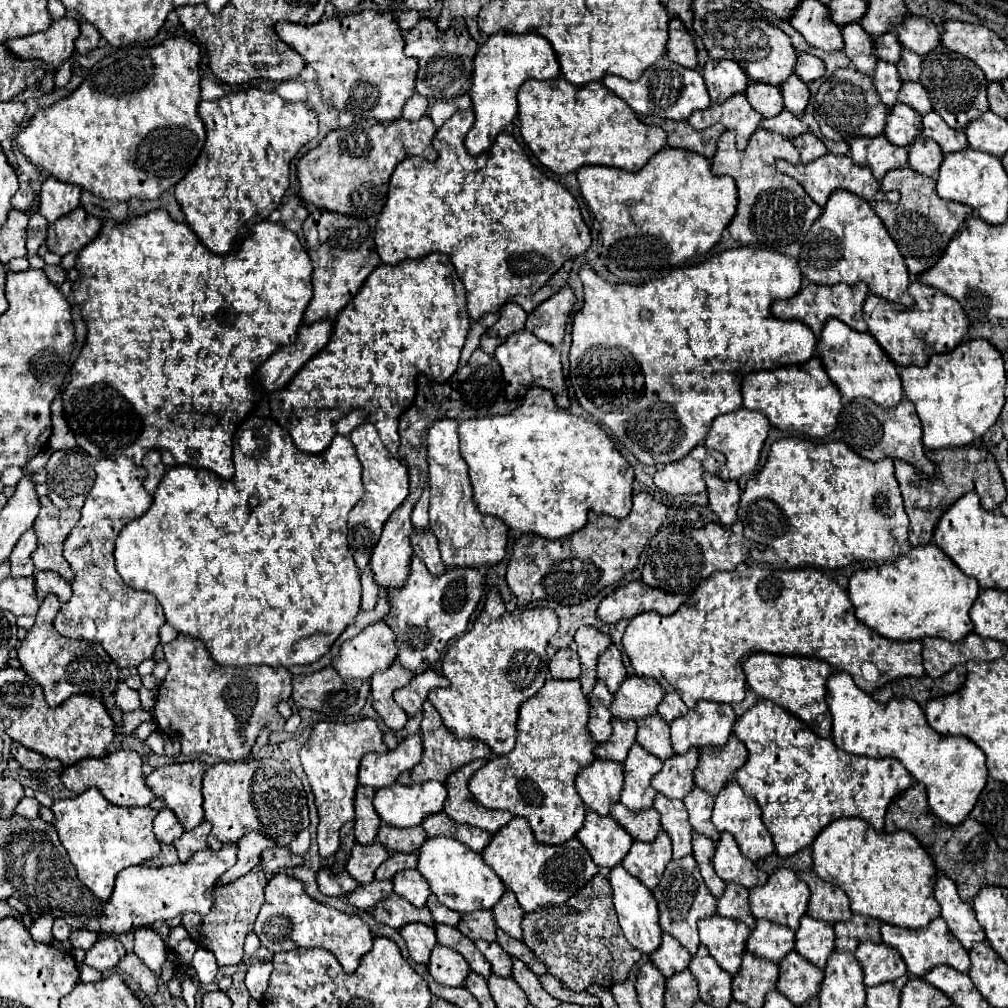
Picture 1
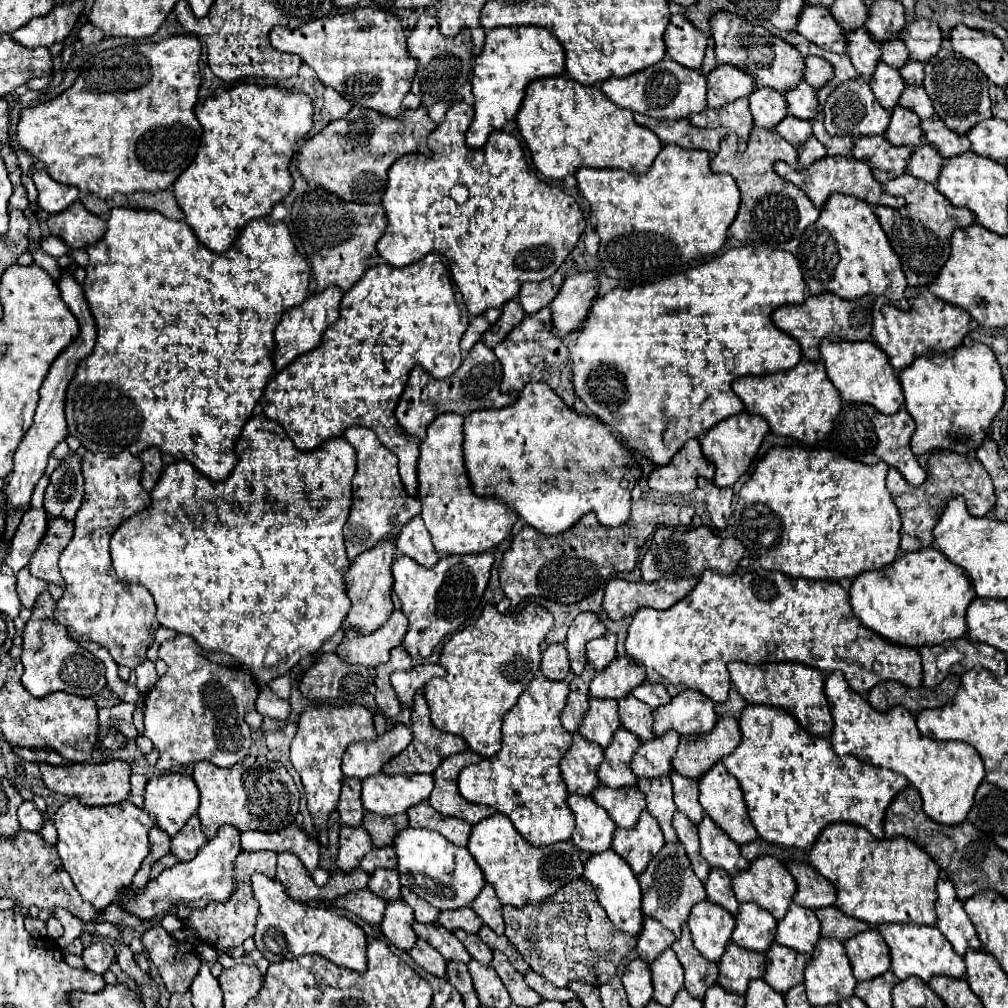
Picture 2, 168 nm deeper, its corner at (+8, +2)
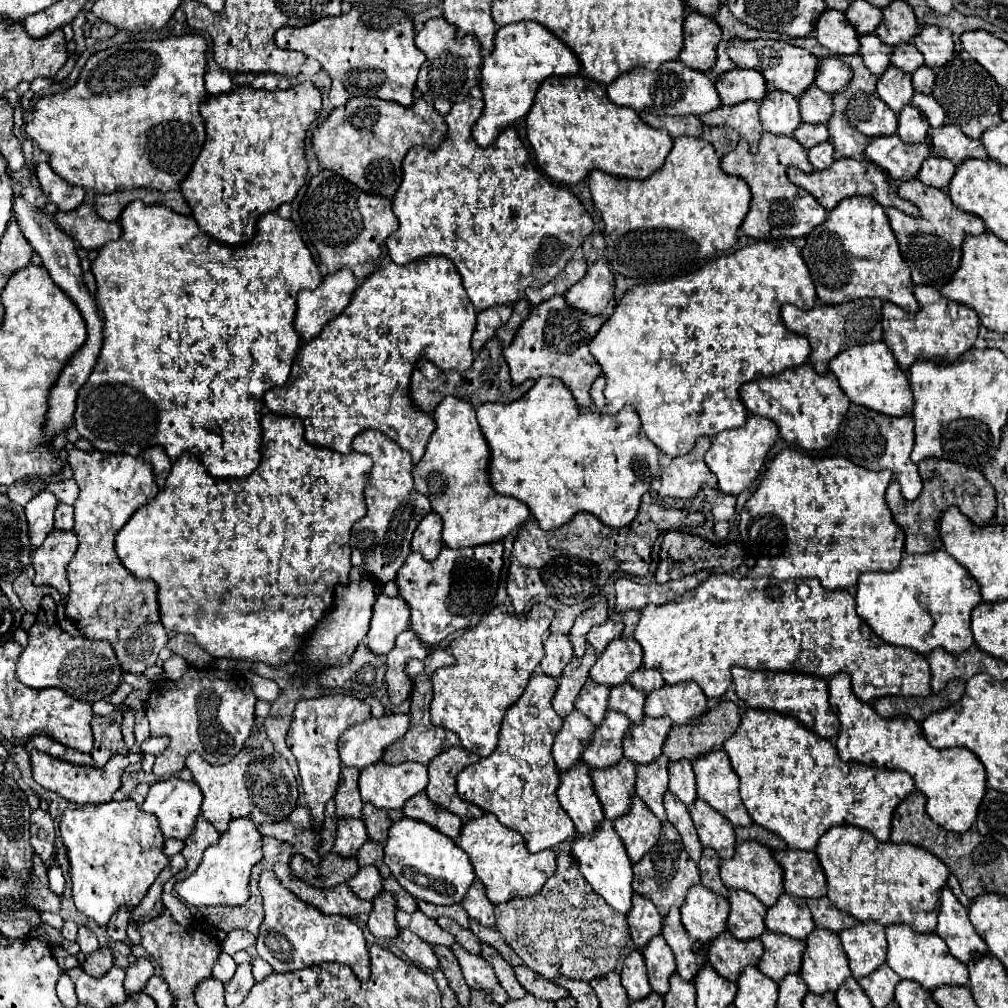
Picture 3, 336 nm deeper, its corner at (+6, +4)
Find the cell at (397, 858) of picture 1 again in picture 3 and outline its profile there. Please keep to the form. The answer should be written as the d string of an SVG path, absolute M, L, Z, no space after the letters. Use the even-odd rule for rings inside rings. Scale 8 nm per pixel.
M368 840L364 846L360 846L360 852L356 854L356 858L358 858L358 864L360 866L368 866L368 864L376 866L380 870L382 878L388 878L390 876L390 870L384 864L384 848L382 848L382 844Z

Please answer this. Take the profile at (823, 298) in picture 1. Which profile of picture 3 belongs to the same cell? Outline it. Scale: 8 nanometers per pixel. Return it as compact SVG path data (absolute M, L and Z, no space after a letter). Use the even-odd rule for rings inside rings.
M862 298L862 300L844 302L836 306L820 304L808 312L792 304L784 304L782 318L788 330L808 338L812 346L810 364L814 366L816 372L820 372L820 376L828 372L828 364L838 352L844 352L846 348L852 348L858 344L870 344L870 342L882 340L882 300L880 298Z

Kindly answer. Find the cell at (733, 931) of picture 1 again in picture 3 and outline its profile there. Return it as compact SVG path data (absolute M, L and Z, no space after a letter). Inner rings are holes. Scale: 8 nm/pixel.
M696 884L688 890L686 900L680 906L680 916L688 934L698 942L708 944L726 930L728 910L728 900L724 896L716 896L716 892Z

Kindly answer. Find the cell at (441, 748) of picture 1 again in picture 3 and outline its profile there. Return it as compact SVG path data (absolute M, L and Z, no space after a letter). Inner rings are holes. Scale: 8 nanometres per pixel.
M418 674L414 678L414 688L412 688L412 698L410 698L410 728L408 732L402 736L402 740L394 742L388 750L386 750L386 760L390 764L400 764L404 760L414 760L420 764L428 764L428 760L432 760L436 754L444 752L444 748L452 748L458 746L460 740L454 732L446 730L446 728L438 728L430 722L430 700L432 700L432 682L430 676L426 674Z

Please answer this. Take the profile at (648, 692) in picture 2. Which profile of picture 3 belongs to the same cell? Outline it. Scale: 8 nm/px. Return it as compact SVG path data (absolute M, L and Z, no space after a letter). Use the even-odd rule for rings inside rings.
M640 666L636 672L632 672L632 676L628 676L628 682L632 682L632 686L636 686L638 690L642 690L646 694L650 694L652 690L658 690L666 684L658 670L644 668L644 666Z

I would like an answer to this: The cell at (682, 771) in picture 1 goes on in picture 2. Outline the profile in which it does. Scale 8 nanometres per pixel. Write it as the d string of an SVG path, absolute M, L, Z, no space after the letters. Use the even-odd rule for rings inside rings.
M668 732L656 736L650 742L642 742L640 750L632 758L632 770L638 778L660 778L672 772L672 758L678 750L680 736Z

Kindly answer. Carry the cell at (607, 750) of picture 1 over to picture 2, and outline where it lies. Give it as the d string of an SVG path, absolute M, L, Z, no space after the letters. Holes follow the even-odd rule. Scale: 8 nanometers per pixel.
M590 698L590 710L586 712L584 722L580 726L582 738L606 748L610 746L610 738L614 738L614 730L618 730L618 726L618 702Z

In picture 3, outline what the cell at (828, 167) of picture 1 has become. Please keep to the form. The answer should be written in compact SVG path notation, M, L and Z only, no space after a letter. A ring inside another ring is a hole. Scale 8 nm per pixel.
M840 158L832 164L830 170L822 170L822 172L812 172L812 174L804 174L800 172L798 168L790 168L788 170L788 178L804 188L806 192L810 192L826 210L832 210L840 200L844 198L850 198L850 196L872 196L878 204L882 204L884 208L888 206L896 206L898 210L902 210L904 214L910 214L910 216L918 216L918 208L908 202L908 200L900 200L898 194L896 194L896 188L890 184L888 176L874 164L870 162L858 162L858 160L852 160L852 158Z

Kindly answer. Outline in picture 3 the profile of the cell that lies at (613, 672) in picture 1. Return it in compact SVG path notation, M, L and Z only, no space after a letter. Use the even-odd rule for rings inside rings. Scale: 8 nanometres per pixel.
M606 620L604 624L600 624L596 628L590 628L588 642L596 648L596 654L602 654L602 650L608 646L608 642L614 640L614 638L618 638L622 634L622 628L624 628L622 622Z

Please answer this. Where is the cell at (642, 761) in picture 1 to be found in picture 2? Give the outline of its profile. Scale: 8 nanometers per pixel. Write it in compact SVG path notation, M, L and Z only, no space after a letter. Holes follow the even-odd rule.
M620 728L614 734L612 744L604 750L604 762L598 768L598 778L602 784L618 790L618 788L634 788L638 778L634 778L630 770L630 758L634 758L634 750L642 740L632 732Z

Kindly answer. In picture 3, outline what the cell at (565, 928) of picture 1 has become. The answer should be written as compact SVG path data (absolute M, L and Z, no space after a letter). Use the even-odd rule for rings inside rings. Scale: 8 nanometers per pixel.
M568 852L556 856L556 872L538 894L496 904L494 912L496 930L504 936L508 946L528 968L548 980L566 976L590 982L592 978L606 976L616 968L616 962L630 940L626 916L620 916L590 888Z

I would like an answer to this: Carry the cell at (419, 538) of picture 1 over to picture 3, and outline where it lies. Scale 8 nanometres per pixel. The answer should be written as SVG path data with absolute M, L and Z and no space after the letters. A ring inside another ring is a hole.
M430 512L418 524L414 538L412 538L412 548L416 552L420 552L426 560L434 560L442 550L440 532L442 532L442 520L440 520L440 516L436 516L436 512Z

